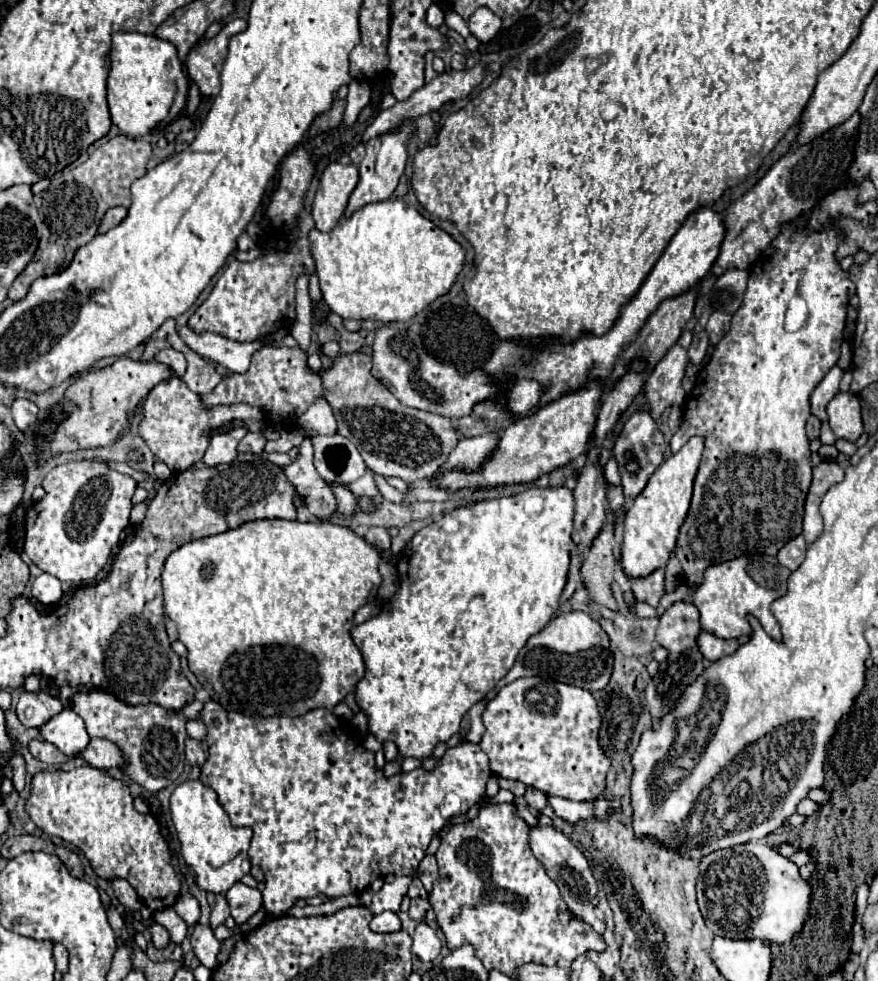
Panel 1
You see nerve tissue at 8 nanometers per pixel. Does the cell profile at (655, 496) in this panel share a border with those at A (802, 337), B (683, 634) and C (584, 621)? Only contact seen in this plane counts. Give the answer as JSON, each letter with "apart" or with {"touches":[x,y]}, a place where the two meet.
{"A":{"touches":[693,482]},"B":"apart","C":"apart"}

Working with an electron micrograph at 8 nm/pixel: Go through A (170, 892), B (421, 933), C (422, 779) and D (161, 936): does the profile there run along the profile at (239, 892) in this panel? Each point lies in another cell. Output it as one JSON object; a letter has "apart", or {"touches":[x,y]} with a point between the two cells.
{"A":"apart","B":"apart","C":{"touches":[262,897]},"D":"apart"}

